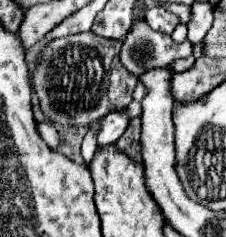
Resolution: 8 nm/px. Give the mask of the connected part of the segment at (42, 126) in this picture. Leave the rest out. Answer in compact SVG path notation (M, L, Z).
M46 121L36 123L36 129L38 129L40 137L46 141L46 145L48 145L50 149L56 149L56 147L58 147L58 131L56 131L50 123L46 123Z

